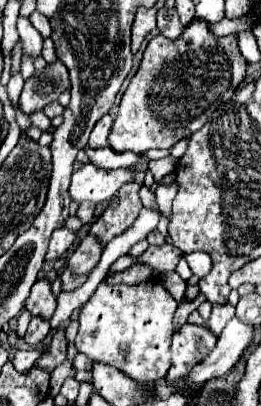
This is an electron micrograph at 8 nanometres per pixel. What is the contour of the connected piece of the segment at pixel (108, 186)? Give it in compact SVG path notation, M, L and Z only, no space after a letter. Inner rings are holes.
M86 164L84 168L76 170L72 174L70 184L70 196L76 202L90 200L94 204L98 202L110 202L122 184L134 182L134 170L132 168L118 168L118 170L100 170L92 164Z

